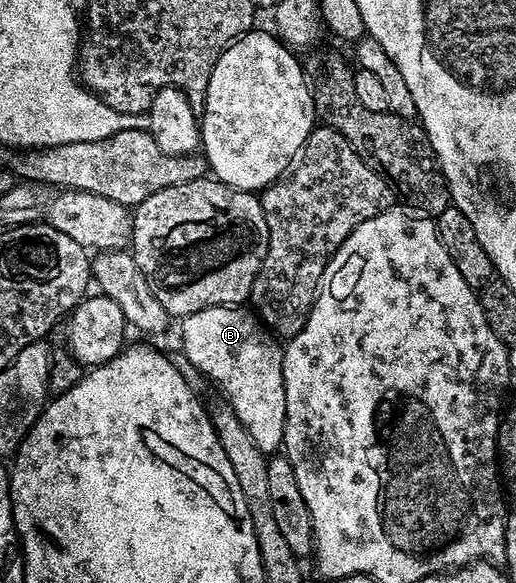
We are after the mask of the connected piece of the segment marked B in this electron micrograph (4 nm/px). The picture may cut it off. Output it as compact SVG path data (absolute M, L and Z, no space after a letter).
M212 306L184 315L180 319L180 349L200 375L208 381L210 378L225 393L222 394L224 401L229 403L257 447L266 456L273 456L285 441L287 400L283 388L283 346L246 310L236 306Z

